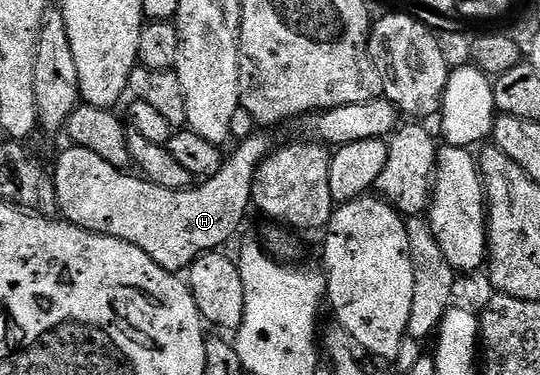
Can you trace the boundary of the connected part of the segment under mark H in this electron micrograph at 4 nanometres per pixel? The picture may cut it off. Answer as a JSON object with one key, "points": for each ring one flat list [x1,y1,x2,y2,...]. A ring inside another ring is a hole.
{"points":[[252,132,248,138,242,139,232,154,223,159,223,166,212,178,192,184,185,190,161,188,148,182,146,178,135,172,118,170,109,160,101,160,97,152,89,152,89,148,68,145,68,150,53,165,55,187,57,188,57,204,59,214,66,221,80,226,82,230,91,230,94,234,104,234,125,240,145,252,161,268,172,272,186,271,194,258,202,254,210,254,223,248,223,245,239,230,239,225,247,218,247,209,252,209,251,189,259,165,263,163,273,143,266,138,266,133]]}

